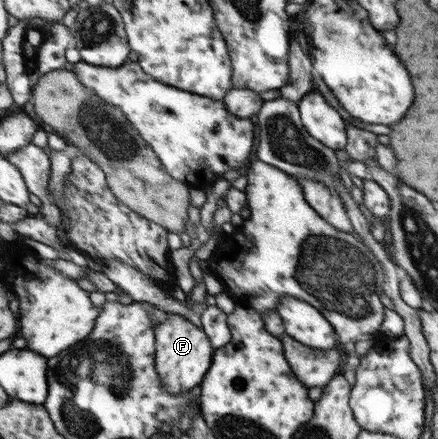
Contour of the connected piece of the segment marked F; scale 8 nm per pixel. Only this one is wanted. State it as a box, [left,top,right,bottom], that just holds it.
[155,311,213,394]

